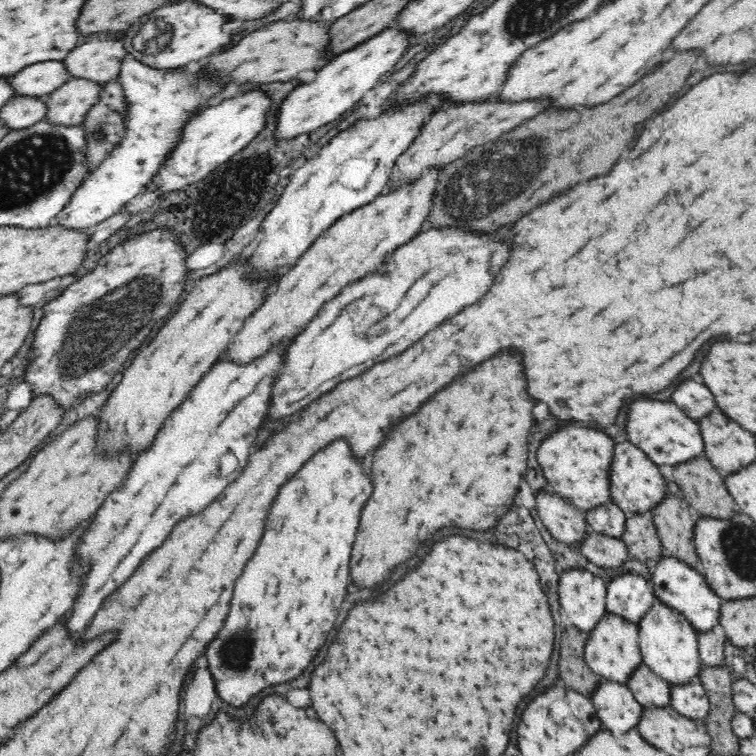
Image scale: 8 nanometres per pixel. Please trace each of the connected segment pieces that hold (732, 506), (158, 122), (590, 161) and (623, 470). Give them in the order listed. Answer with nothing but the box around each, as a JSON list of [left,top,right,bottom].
[[672,454,737,519],[52,55,221,231],[426,50,698,232],[608,441,668,515]]

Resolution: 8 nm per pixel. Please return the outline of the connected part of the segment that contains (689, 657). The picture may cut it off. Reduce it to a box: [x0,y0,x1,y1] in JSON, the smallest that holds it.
[637,601,704,685]

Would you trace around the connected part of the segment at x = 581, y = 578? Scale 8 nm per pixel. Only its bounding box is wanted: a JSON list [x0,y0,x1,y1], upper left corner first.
[558,567,607,632]

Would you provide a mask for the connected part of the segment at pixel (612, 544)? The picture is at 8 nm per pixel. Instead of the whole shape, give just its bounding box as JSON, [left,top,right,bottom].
[580,531,630,568]

